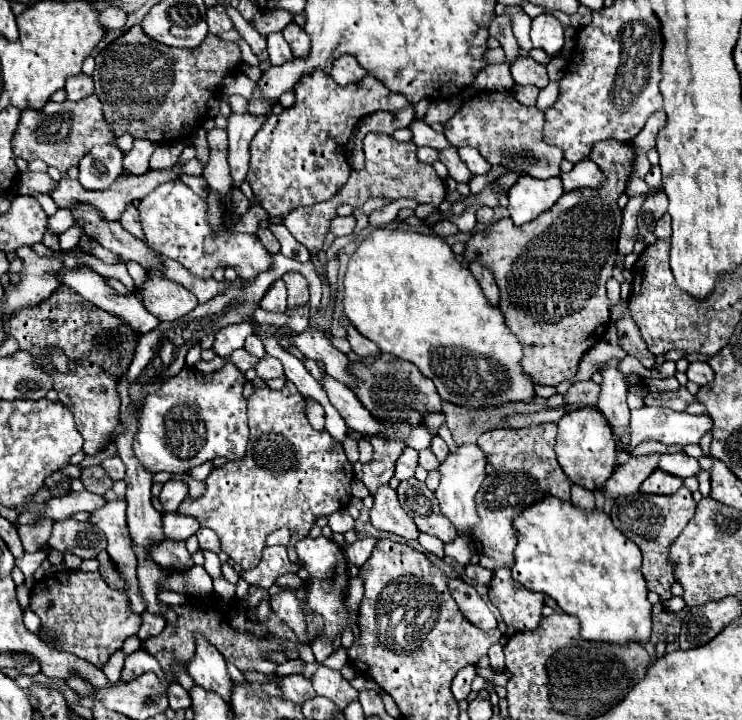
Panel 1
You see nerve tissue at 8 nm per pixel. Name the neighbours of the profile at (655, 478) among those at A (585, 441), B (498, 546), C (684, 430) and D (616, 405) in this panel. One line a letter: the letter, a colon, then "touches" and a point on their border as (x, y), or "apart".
A: apart
B: apart
C: apart
D: apart

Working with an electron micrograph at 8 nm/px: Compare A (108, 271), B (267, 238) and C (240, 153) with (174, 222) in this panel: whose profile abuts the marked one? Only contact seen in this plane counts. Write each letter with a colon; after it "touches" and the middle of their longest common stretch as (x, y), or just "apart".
A: apart
B: touches (262, 244)
C: apart

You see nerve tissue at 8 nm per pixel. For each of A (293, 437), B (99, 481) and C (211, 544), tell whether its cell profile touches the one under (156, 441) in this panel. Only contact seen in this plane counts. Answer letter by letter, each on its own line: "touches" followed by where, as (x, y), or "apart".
A: touches (248, 435)
B: apart
C: apart

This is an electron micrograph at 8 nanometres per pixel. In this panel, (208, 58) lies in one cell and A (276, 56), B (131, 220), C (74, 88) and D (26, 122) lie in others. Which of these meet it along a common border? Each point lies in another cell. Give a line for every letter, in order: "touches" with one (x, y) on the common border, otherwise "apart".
A: apart
B: apart
C: touches (94, 84)
D: touches (103, 116)

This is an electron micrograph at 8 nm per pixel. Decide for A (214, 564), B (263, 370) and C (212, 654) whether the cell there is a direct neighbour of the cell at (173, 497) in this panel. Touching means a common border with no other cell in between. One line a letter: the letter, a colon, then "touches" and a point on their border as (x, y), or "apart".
A: apart
B: apart
C: apart

